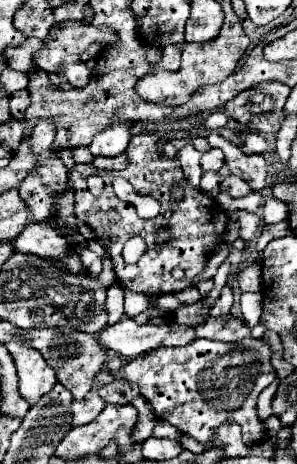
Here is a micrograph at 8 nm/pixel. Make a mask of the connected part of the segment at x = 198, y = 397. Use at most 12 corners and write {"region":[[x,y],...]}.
{"region":[[196,338],[124,366],[156,418],[210,446],[276,376],[262,338]]}

